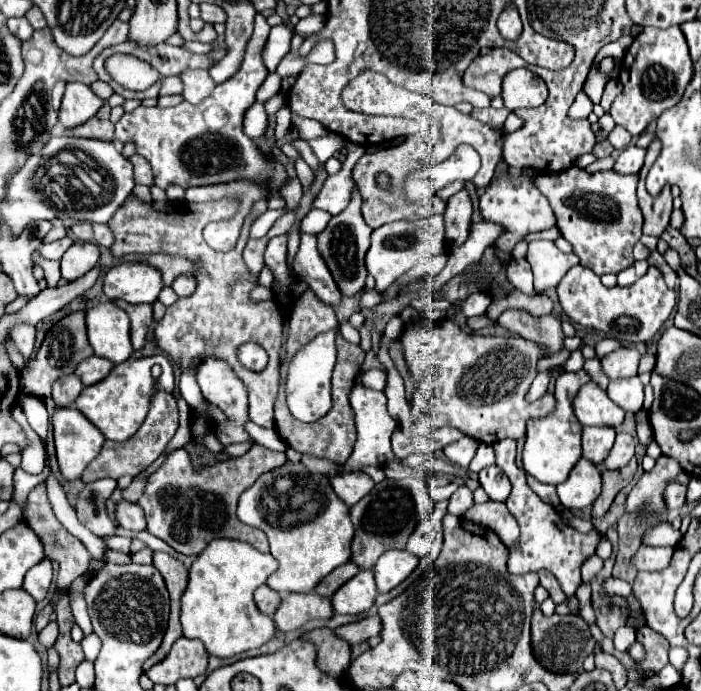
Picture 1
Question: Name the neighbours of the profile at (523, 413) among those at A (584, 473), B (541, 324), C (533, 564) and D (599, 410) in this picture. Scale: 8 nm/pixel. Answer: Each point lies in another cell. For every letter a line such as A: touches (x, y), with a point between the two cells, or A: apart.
A: apart
B: touches (532, 341)
C: touches (505, 438)
D: apart

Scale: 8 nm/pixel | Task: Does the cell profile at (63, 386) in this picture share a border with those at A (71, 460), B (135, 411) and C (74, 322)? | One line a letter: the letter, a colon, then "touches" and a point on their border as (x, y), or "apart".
A: touches (65, 406)
B: touches (78, 395)
C: touches (57, 380)

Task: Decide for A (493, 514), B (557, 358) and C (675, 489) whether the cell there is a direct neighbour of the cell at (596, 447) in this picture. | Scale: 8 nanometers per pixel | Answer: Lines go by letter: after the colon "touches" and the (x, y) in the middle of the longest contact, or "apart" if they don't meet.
A: apart
B: apart
C: apart

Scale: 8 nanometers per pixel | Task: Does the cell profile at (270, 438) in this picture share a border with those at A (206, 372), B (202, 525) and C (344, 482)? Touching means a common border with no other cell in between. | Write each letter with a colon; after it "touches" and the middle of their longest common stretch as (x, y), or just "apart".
A: touches (246, 430)
B: touches (270, 448)
C: apart

